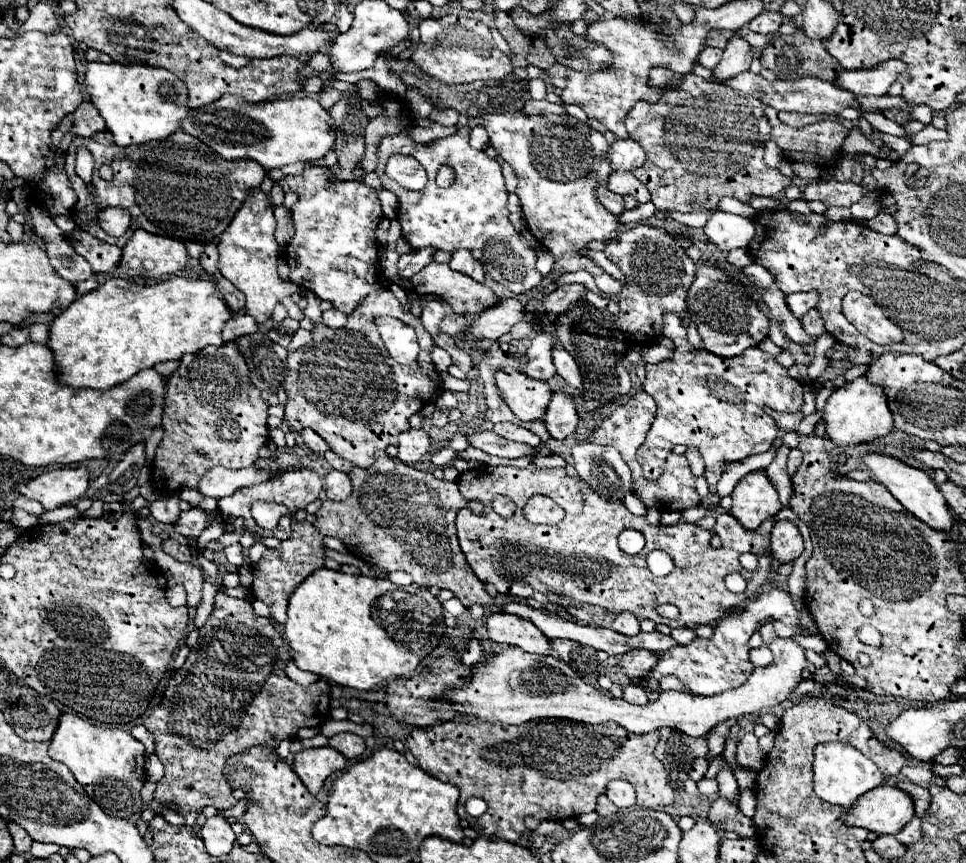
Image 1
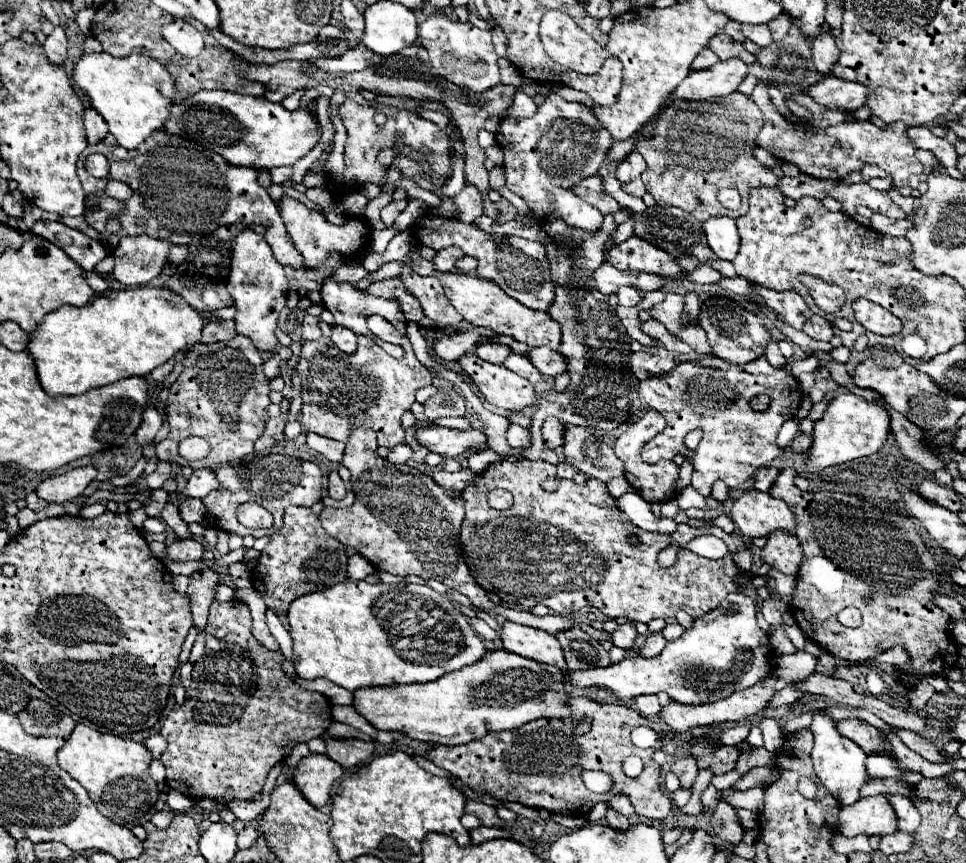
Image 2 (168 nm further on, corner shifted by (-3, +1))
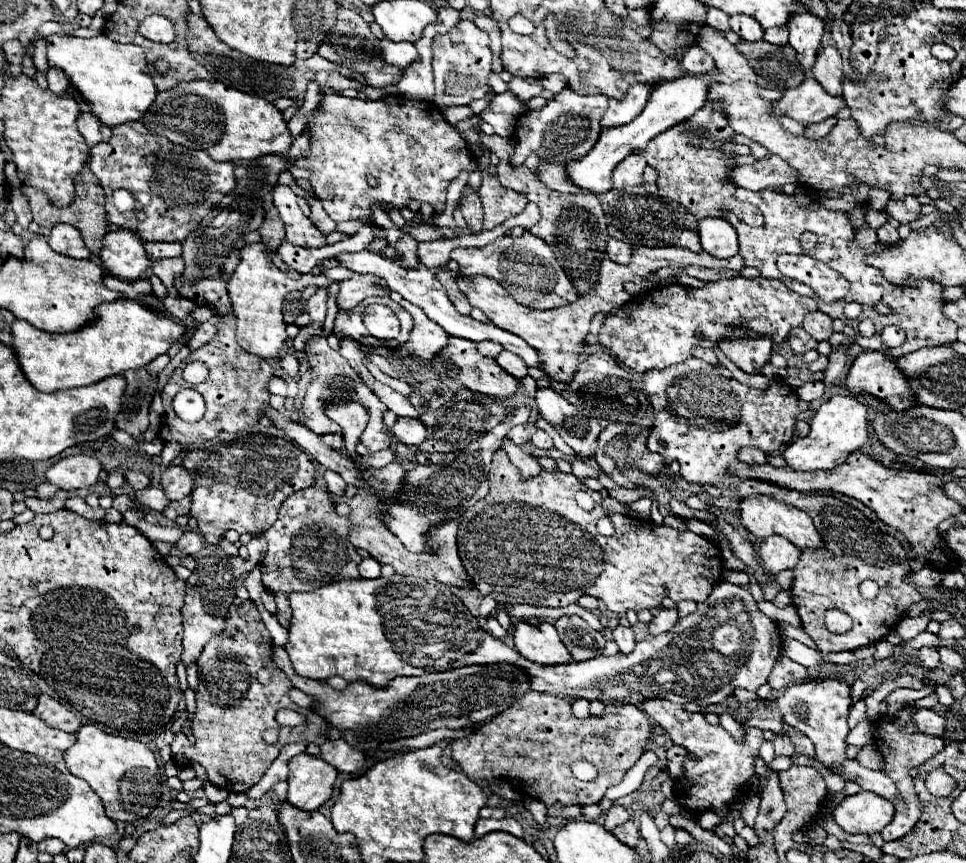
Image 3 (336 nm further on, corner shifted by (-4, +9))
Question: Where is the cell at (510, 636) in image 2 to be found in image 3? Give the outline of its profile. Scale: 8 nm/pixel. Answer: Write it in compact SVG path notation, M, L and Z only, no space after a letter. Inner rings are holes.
M517 622L513 626L513 638L515 638L517 652L521 652L531 662L543 666L573 662L565 644L557 638L555 626L549 622L543 622L539 626Z

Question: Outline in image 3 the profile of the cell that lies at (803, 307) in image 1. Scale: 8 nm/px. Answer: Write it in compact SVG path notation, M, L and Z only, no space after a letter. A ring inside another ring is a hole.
M723 278L719 282L705 284L703 288L689 288L681 284L657 284L655 288L631 296L627 304L617 310L607 312L605 322L599 330L599 344L615 354L615 358L625 364L627 368L645 374L651 368L667 368L679 362L693 358L693 348L715 348L721 340L729 340L733 332L731 328L747 328L759 336L769 336L773 342L781 344L789 338L791 328L803 324L803 318L809 312L817 310L817 302L813 298L805 298L789 290L781 280L767 280L767 278Z

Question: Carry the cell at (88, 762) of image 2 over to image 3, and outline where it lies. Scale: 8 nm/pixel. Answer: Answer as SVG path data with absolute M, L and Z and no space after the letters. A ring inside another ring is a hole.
M93 724L81 726L77 732L77 742L65 752L65 762L69 772L85 780L91 790L103 800L105 814L115 822L145 818L159 806L163 786L159 782L159 764L155 754L143 742L105 734Z

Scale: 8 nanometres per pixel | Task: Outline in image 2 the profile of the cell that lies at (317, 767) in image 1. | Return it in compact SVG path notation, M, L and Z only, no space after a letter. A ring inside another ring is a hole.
M310 754L298 762L294 768L294 782L316 808L324 806L330 798L330 786L338 776L342 776L344 768L330 760L326 754Z

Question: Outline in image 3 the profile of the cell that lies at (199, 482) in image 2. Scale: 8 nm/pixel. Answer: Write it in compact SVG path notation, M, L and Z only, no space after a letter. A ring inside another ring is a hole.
M169 466L161 474L161 490L169 500L181 500L193 490L193 474L183 466Z

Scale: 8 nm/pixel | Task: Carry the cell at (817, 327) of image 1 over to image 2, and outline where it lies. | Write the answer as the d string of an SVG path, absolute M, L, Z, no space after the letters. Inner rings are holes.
M812 316L806 320L804 328L802 328L810 338L814 340L830 340L834 334L832 334L832 324L822 318L822 316Z

